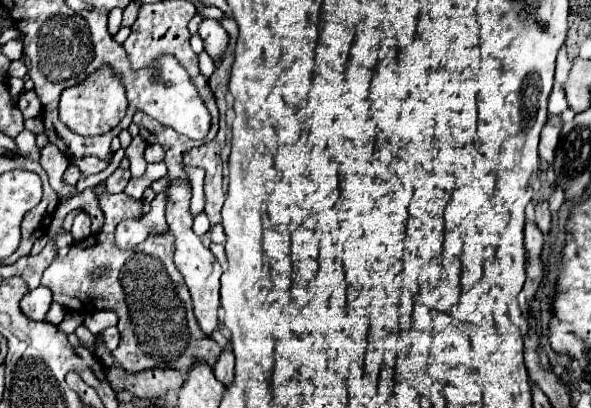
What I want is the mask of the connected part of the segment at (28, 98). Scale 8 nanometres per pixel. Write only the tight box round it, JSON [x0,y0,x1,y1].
[18,89,42,119]

